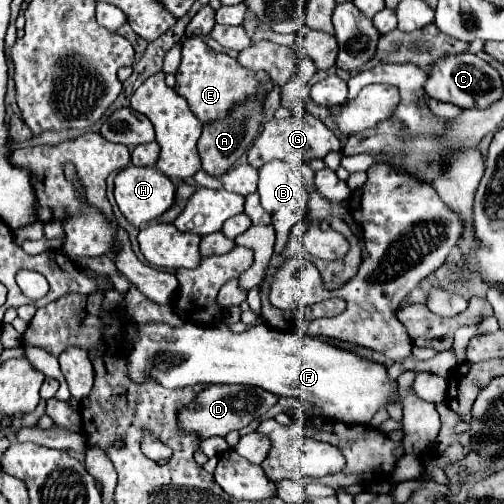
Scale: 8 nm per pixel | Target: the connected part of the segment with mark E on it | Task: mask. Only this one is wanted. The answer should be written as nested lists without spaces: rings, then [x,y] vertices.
[[[189,37],[183,43],[183,57],[177,69],[175,91],[189,101],[191,111],[201,123],[209,123],[213,119],[225,117],[227,109],[233,103],[243,101],[243,97],[255,95],[259,91],[259,83],[265,83],[265,79],[269,79],[269,75],[265,75],[263,71],[253,79],[253,71],[241,67],[231,55],[211,49],[201,37]]]

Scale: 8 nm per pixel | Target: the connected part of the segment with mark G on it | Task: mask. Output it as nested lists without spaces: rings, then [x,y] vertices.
[[[303,113],[303,117],[289,117],[289,119],[271,119],[265,123],[263,133],[253,141],[253,145],[247,151],[249,165],[255,169],[261,169],[265,163],[273,159],[287,161],[291,165],[299,165],[301,161],[313,161],[313,159],[323,159],[325,155],[341,151],[341,141],[339,137],[325,127],[317,117],[311,113]]]

